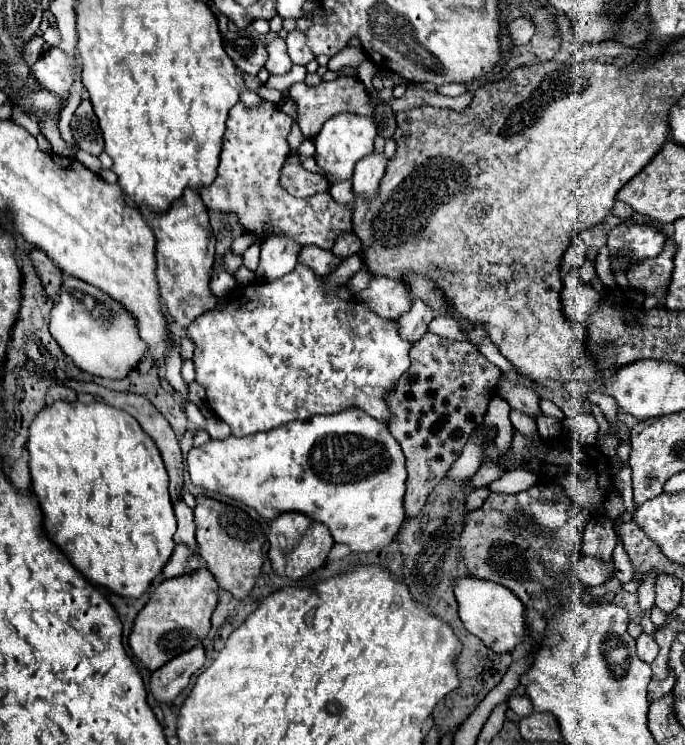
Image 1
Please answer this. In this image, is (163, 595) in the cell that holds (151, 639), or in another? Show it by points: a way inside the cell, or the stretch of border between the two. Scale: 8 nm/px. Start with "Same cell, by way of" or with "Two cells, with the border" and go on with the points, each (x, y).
Same cell, by way of (159, 617)

